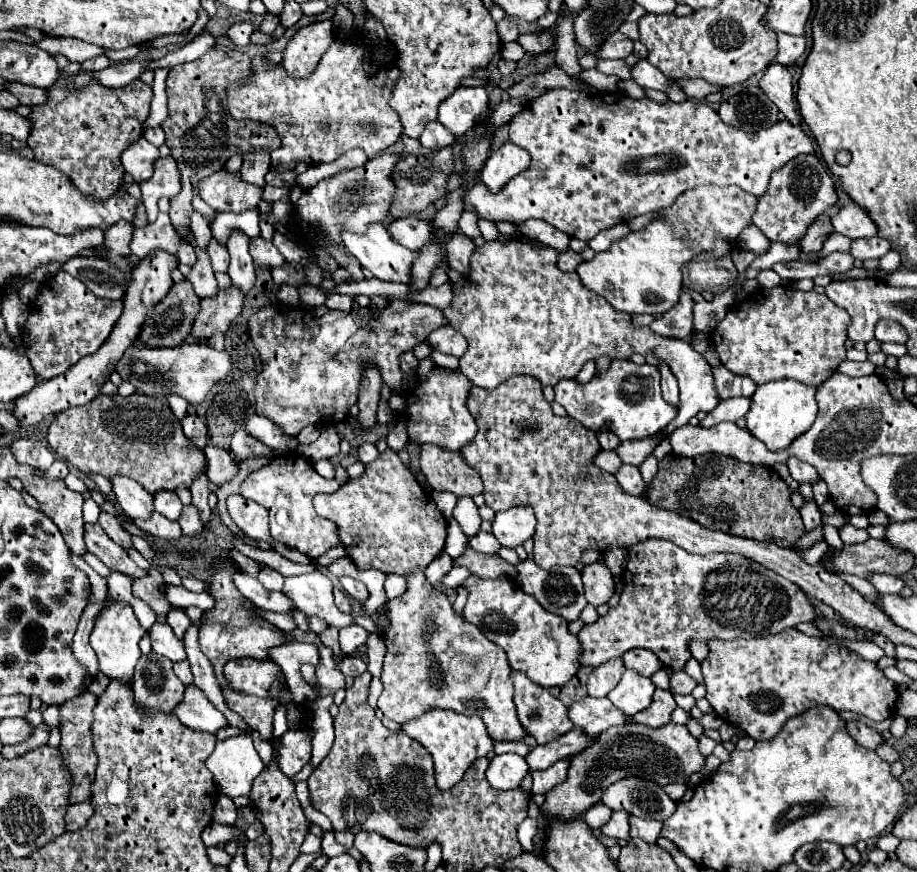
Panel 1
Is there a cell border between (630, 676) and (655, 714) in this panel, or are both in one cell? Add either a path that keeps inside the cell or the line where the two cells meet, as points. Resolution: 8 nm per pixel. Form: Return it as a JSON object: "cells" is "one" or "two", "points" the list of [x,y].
{"cells":"two","points":[[627,718],[633,717],[650,707],[652,697],[657,688]]}

